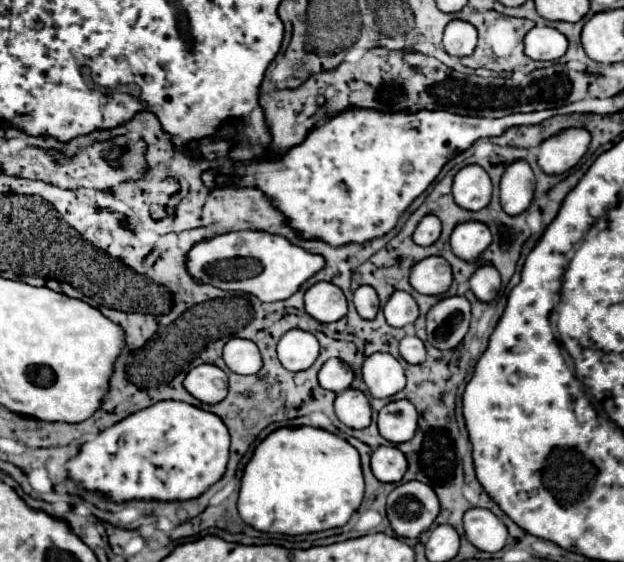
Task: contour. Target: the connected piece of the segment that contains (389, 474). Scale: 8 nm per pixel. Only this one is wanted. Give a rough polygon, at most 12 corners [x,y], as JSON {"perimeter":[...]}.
{"perimeter":[[378,447],[372,473],[382,483],[398,483],[406,473],[400,449]]}

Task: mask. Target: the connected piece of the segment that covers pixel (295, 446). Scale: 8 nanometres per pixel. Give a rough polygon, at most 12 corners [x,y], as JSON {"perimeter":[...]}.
{"perimeter":[[316,427],[270,433],[238,513],[264,533],[342,527],[358,451]]}

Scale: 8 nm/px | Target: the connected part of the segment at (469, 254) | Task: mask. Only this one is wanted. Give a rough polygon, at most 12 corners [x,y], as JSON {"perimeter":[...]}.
{"perimeter":[[478,221],[456,225],[454,255],[476,261],[490,243],[490,229]]}

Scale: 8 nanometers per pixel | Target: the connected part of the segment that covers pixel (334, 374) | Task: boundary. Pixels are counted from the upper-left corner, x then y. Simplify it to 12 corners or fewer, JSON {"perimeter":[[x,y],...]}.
{"perimeter":[[328,359],[318,373],[320,385],[340,393],[354,379],[352,367]]}

